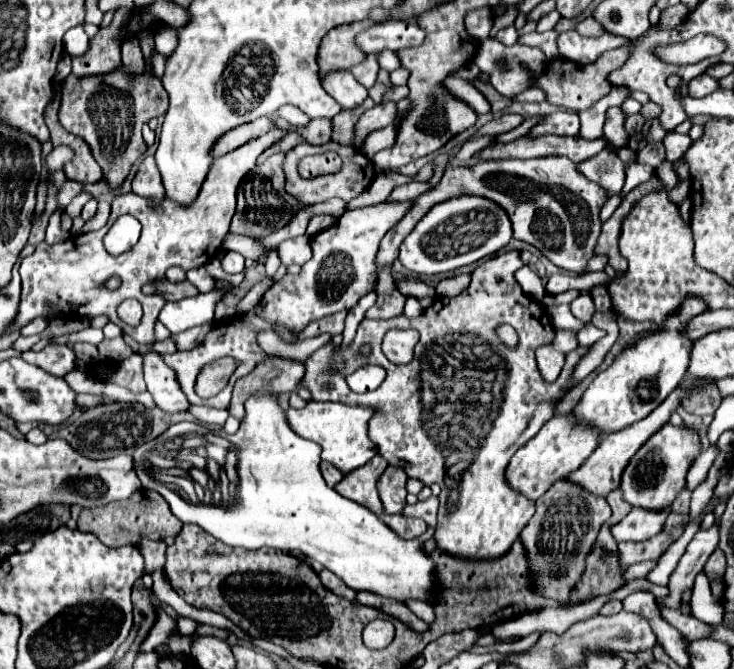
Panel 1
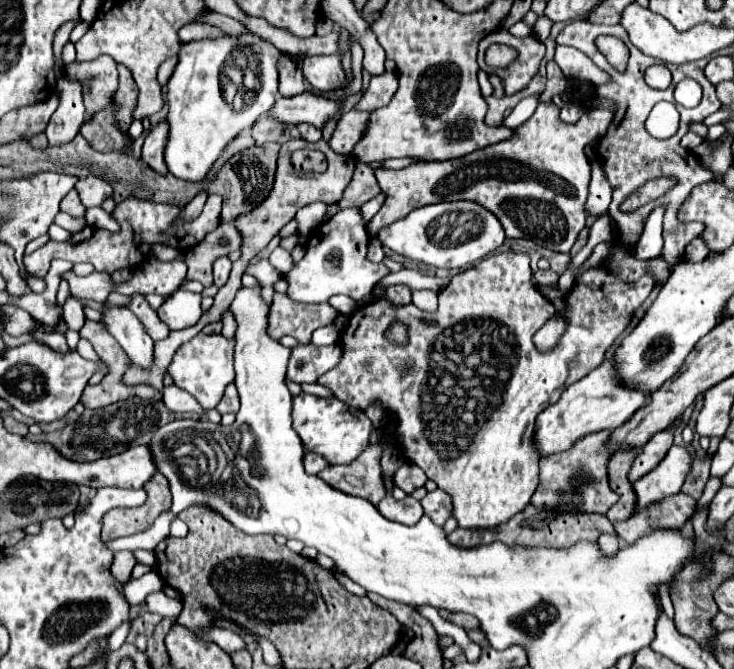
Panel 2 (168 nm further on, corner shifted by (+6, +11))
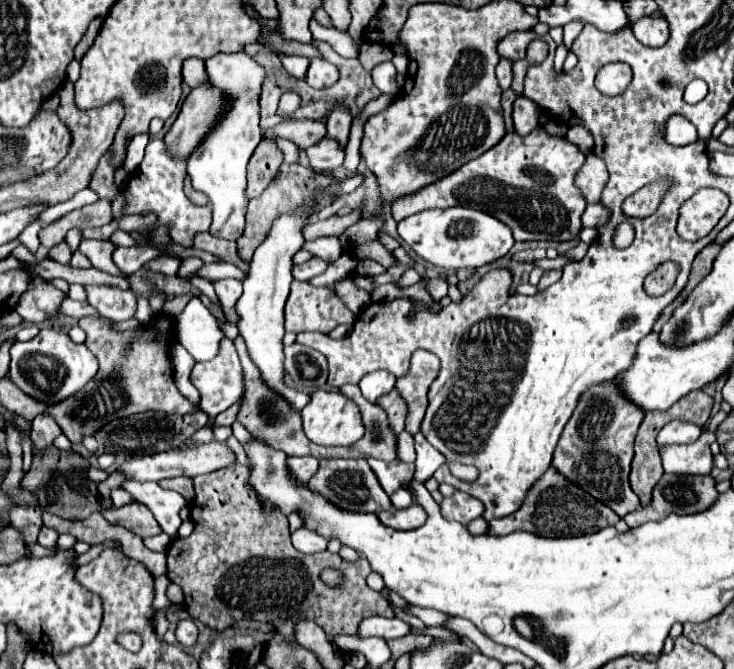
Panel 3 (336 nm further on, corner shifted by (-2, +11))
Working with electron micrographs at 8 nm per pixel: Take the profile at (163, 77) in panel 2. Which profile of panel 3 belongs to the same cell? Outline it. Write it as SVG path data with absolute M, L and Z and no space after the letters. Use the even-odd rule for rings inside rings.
M188 58L182 66L182 76L184 76L184 84L188 84L190 88L196 88L200 84L206 82L206 68L204 68L204 60L200 58Z

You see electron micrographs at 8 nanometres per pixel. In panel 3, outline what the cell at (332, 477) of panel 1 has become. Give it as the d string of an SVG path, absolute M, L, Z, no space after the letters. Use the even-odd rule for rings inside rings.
M292 456L292 458L288 458L288 470L296 482L306 484L310 480L310 476L318 470L318 460L312 456L302 456L302 458Z

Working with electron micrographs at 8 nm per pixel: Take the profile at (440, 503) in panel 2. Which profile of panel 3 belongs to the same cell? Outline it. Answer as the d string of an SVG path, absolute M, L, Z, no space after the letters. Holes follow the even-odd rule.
M456 492L454 496L442 500L440 510L442 510L444 520L456 520L456 522L468 524L474 518L482 516L484 506L480 504L480 500L464 494L464 492Z

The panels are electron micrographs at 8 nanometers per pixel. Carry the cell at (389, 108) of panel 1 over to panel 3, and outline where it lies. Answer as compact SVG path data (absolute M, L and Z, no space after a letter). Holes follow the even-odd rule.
M330 138L320 140L320 144L314 144L304 152L310 160L310 168L316 172L328 172L328 170L340 168L344 162L344 152L338 150L338 144Z

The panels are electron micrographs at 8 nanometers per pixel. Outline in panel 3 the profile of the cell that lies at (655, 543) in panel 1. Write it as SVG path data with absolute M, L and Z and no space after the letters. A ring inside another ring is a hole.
M664 474L654 492L652 492L652 500L650 504L630 512L624 516L626 524L630 528L636 528L644 522L650 522L650 520L662 520L666 518L668 514L672 512L678 512L678 514L696 514L696 512L702 512L704 508L710 508L714 504L714 500L718 498L718 490L716 490L716 480L706 474L706 476L676 476L676 474Z

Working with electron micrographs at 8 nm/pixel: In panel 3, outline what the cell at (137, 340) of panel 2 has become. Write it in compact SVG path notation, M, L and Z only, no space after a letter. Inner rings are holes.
M84 286L88 304L98 310L100 316L114 322L130 320L136 312L136 294L114 286Z

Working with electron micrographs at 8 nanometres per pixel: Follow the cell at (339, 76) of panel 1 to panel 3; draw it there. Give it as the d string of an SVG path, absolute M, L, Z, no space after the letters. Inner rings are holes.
M314 58L310 62L310 68L306 72L306 82L312 88L328 88L336 84L336 80L338 80L338 68L334 64L320 58Z

